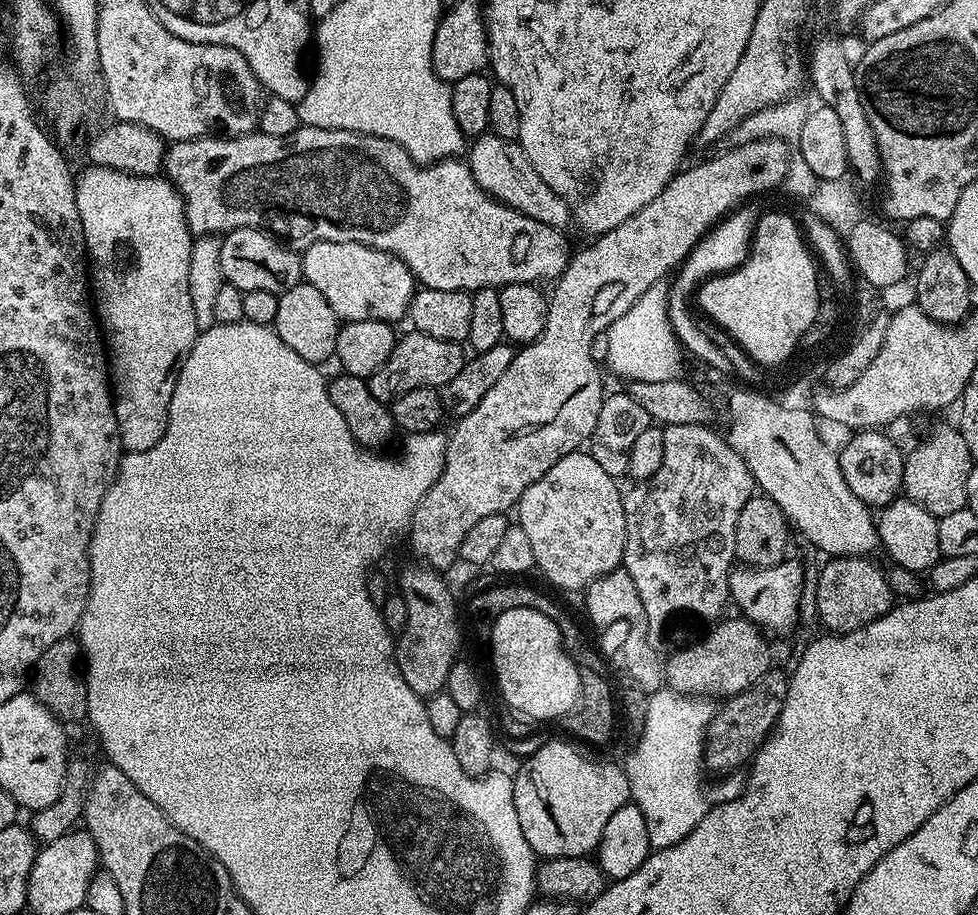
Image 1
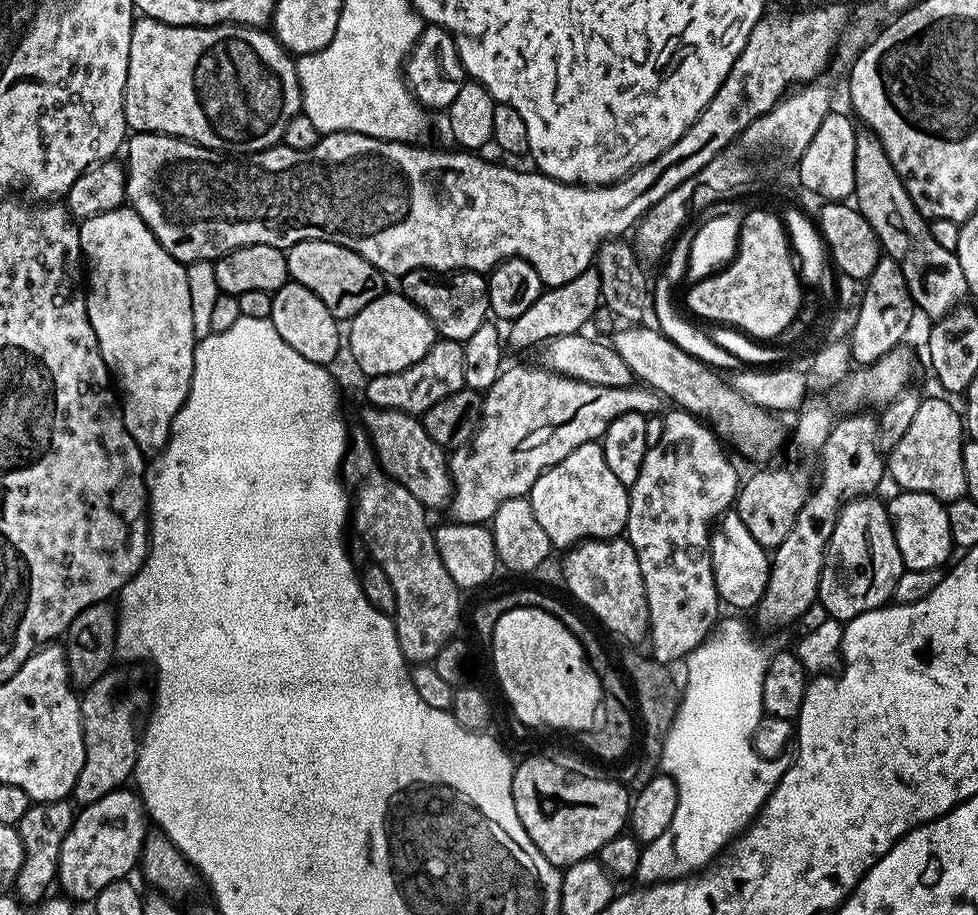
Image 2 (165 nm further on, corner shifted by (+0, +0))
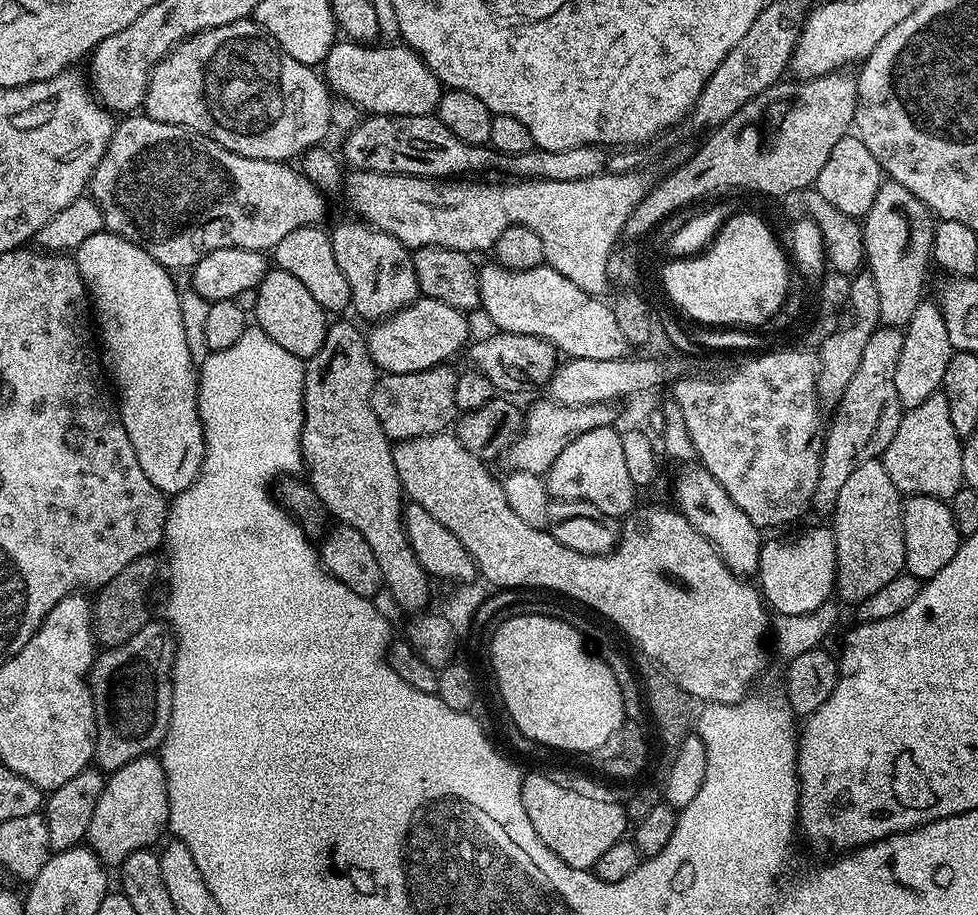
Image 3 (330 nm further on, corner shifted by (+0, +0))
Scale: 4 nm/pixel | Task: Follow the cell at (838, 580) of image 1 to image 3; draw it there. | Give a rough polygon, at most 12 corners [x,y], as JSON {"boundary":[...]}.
{"boundary":[[862,462],[830,514],[841,601],[904,566],[902,493]]}

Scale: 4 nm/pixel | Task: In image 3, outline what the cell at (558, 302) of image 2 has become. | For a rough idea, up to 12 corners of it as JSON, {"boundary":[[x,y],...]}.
{"boundary":[[856,76],[781,82],[703,137],[626,218],[723,188],[813,187],[856,119]]}

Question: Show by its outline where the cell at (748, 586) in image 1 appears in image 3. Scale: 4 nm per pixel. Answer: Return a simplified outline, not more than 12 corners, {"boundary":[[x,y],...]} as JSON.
{"boundary":[[696,462],[675,507],[735,576],[760,570],[761,529]]}

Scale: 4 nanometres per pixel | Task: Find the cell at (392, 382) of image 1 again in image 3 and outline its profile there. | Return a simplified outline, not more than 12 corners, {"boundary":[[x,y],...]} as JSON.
{"boundary":[[457,369],[381,375],[374,414],[389,441],[449,431]]}

